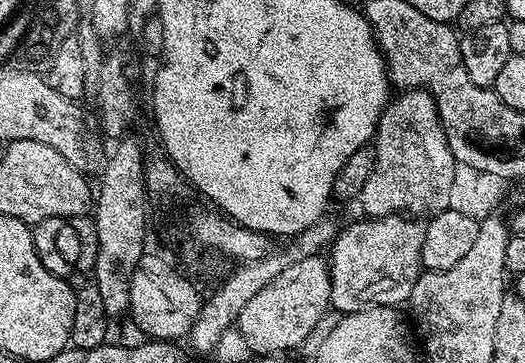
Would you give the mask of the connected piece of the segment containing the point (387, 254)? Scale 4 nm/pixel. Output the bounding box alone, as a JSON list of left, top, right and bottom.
[328,215,425,315]

